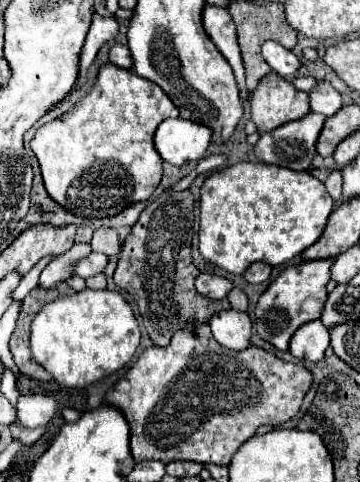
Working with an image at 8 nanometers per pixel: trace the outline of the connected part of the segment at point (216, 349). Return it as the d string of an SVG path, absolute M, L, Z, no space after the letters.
M203 324L195 334L191 334L191 330L181 330L165 348L147 348L137 358L137 364L131 366L129 372L107 392L103 404L117 408L129 422L131 454L135 462L159 460L169 464L173 460L191 460L201 464L229 464L233 458L231 454L235 454L235 450L239 450L239 446L249 440L259 426L279 426L291 420L299 412L311 382L313 376L307 368L279 360L261 348L233 352L219 346L209 324Z

